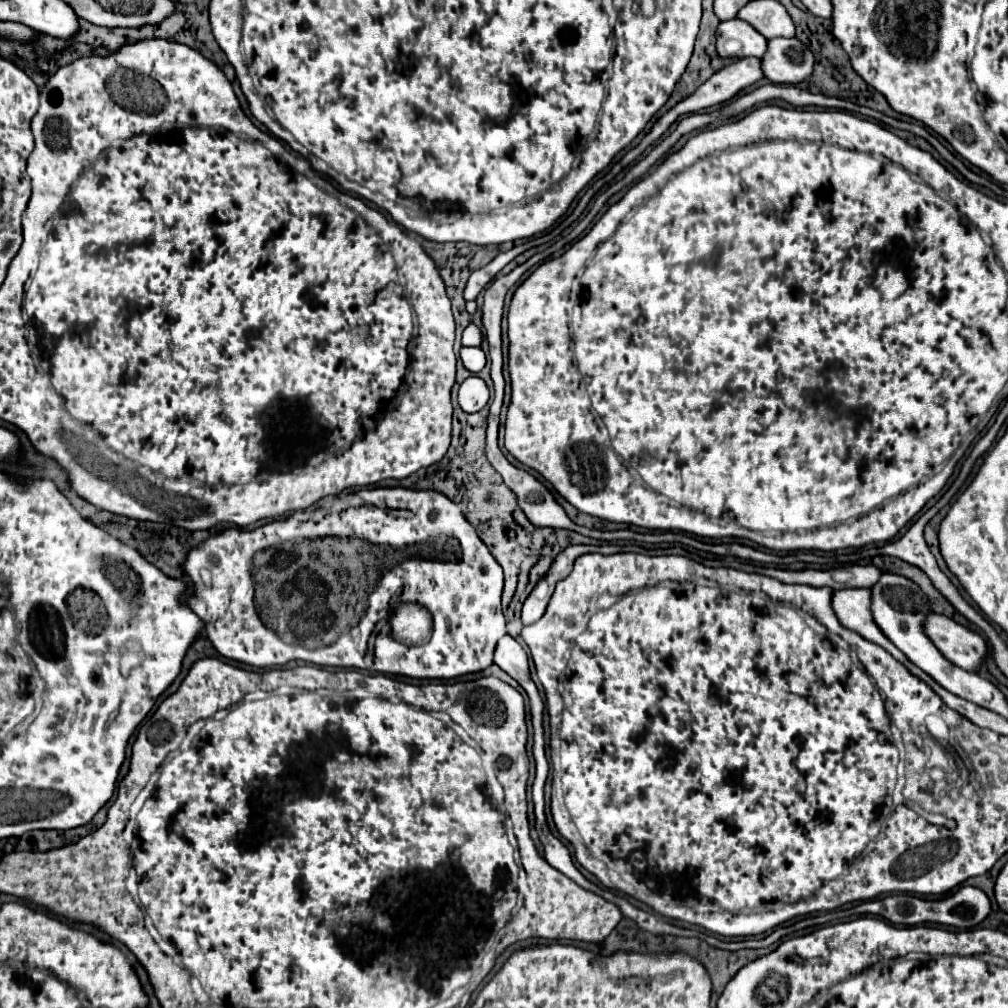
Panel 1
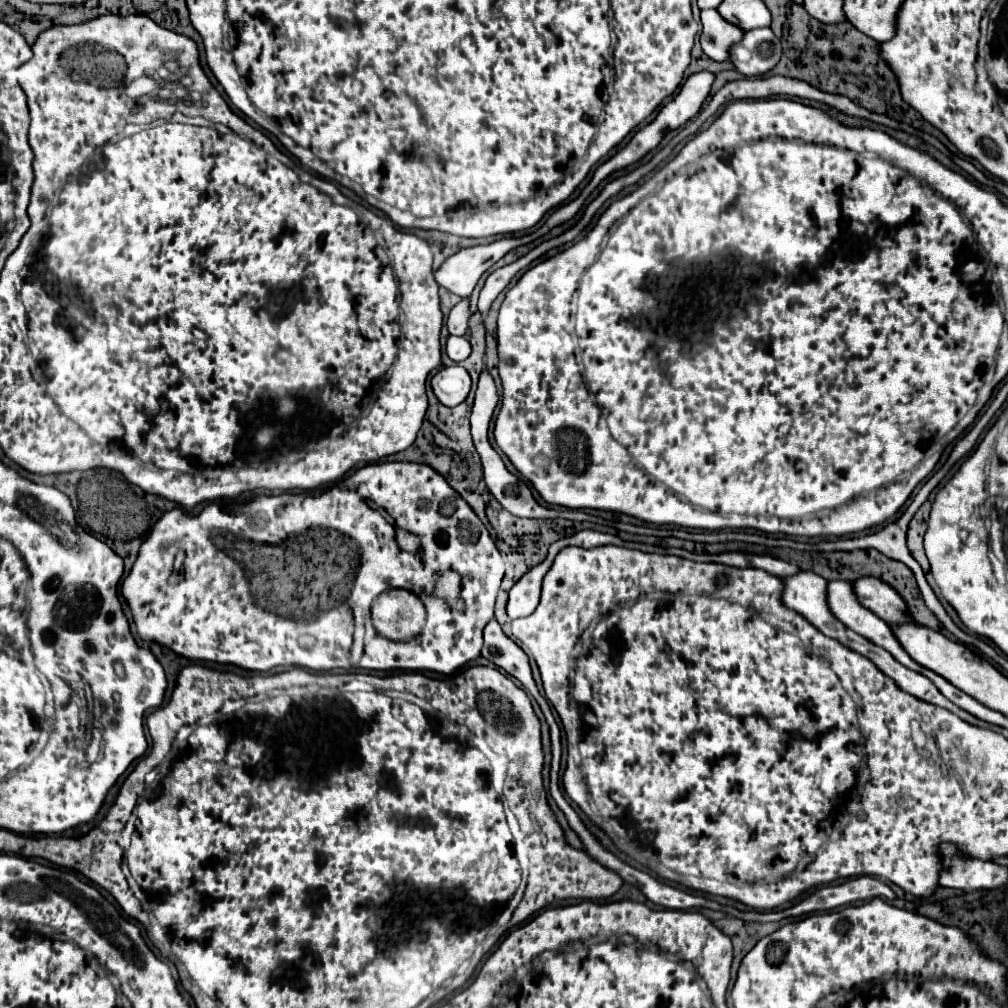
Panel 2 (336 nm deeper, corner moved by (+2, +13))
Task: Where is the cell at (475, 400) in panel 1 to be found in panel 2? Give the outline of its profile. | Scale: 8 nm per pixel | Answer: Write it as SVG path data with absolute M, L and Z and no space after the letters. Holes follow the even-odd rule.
M450 365L440 369L432 381L432 391L438 397L438 401L446 407L456 407L460 405L470 391L470 375L464 367L460 365Z

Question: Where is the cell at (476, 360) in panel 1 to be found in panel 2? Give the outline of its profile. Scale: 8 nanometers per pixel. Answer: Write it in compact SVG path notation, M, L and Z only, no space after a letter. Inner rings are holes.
M450 335L448 343L446 343L446 355L452 361L456 361L456 363L464 361L470 355L470 343L468 343L468 339L466 337L452 337Z

